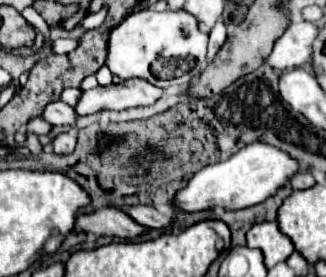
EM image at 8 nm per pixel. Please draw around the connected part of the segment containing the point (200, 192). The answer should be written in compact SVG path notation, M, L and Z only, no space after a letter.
M252 142L240 148L228 160L206 166L200 172L196 172L194 178L188 182L188 186L182 188L172 202L186 212L198 212L214 206L222 206L226 210L240 210L260 204L266 198L274 196L278 188L282 188L300 170L302 170L300 162L292 158L288 152L270 146L266 142Z

